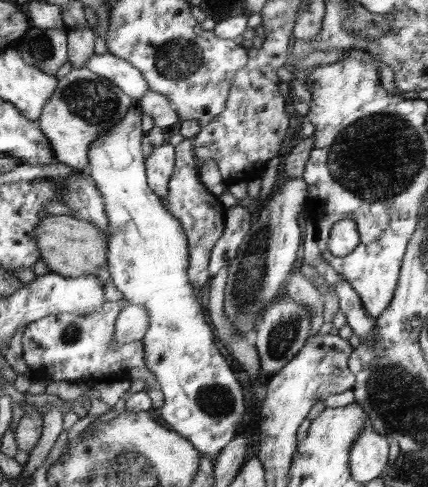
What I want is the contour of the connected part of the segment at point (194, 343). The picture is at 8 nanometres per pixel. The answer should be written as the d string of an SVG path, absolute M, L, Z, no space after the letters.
M134 105L119 123L101 131L97 140L91 142L91 148L87 152L89 164L83 172L97 183L106 205L109 218L107 265L110 280L123 293L125 301L143 305L150 312L149 330L142 343L147 350L146 365L150 373L158 377L158 387L164 395L164 404L160 407L161 417L169 429L187 438L200 454L215 461L237 435L237 425L247 407L245 395L235 371L217 349L213 331L203 319L197 293L193 295L193 287L189 283L189 242L182 223L163 205L162 198L147 183L146 159L141 148L141 139L145 135L141 128L141 116L142 111Z

